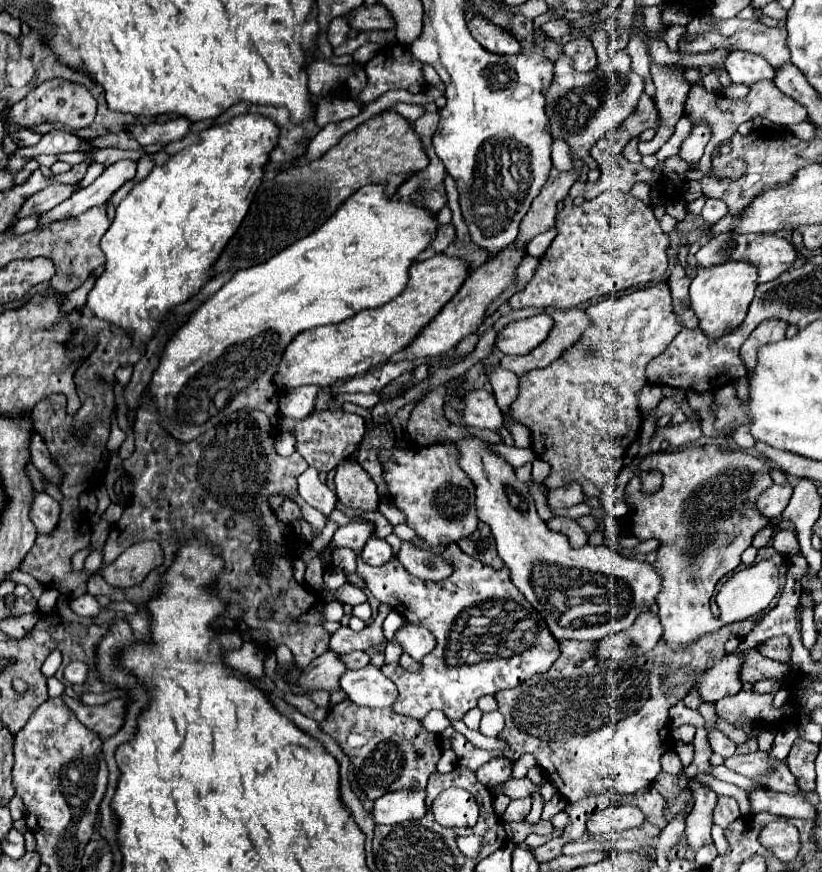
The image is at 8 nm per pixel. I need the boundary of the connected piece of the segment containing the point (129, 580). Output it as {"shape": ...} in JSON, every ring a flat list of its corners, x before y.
{"shape":[[154,540,132,544,112,564,98,570,104,580,114,588,130,588,144,582,144,578,164,562,162,548]]}

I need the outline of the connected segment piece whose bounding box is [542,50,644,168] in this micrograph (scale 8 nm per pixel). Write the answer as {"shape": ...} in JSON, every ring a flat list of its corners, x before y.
{"shape":[[626,50,612,52,606,68,598,66,596,70,586,74,576,72,570,58,562,54,554,66,552,84,542,92,546,94,546,116,550,118,552,140,562,138,568,144,570,158,582,160,584,166,594,168,596,162,590,156,590,148,610,130,616,130,636,110,642,92,644,78,632,72,630,56,626,54]]}

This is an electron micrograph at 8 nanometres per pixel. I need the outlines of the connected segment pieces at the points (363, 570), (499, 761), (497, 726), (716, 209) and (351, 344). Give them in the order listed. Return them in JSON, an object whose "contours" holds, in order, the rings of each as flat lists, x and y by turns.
{"contours":[[[450,544,444,550,444,556,448,560,452,556,456,566,454,574,444,582,424,582,416,576,410,576,396,558,380,568,374,568,362,562,360,550,356,552,358,574,364,576,368,590,382,604,390,604,396,612,400,612,410,624,418,624,418,626,426,626,428,630,434,630,438,646,430,654,426,654,426,658,420,660,422,664,420,670,408,672,399,663,384,664,380,668,382,674,390,678,398,688,398,698,392,710,416,720,422,720,430,710,442,710,448,718,460,720,468,710,476,708,478,698,482,698,484,694,496,694,498,690,514,688,520,682,528,680,530,676,546,672,558,658,556,638,550,634,550,630,546,628,542,616,534,610,534,606,530,606,530,602,522,596,522,592,516,590,516,586,510,580,510,570,506,570,506,566,500,570,494,570,466,556,456,544]],[[494,758,488,764,484,764,478,772,476,778,486,786,486,788,494,788,496,784,502,784,510,778,510,770,512,770,512,762,506,758]],[[492,710,492,712,486,712,482,716,482,722,480,722,480,732,484,736,498,736,504,728,504,716,498,712,498,710]],[[706,198,706,206,702,208,702,218,706,224,714,224,718,222,722,216,728,214,728,208,722,200,718,198]],[[436,254,424,262,412,264,408,270,408,284,382,308,362,310,356,316,340,322,304,330,298,334,282,354,282,362,274,374,278,388,298,388,314,384,320,388,332,386,336,380,346,380,358,374,366,374,372,366,384,364,398,350,406,348,418,332,442,310,442,306,458,292,466,280,466,262,460,258,446,258]]]}

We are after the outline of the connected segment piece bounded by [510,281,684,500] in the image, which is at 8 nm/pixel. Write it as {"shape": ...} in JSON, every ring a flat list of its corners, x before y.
{"shape":[[658,282,656,284,650,284,644,289,634,290,634,292,628,292,624,296,618,296,618,298,606,298,598,304,592,304,588,306,586,310,586,316,590,318,590,326,582,332,582,338,578,340,578,344,570,346,570,350,566,354,562,354,562,358,558,358,558,362,552,362,550,366,542,368,542,370,532,370,524,376,518,378,518,396,516,400,512,402,512,418,516,418,520,424,528,426,528,430,532,432,532,450,536,452,536,456,544,462,550,464,550,474,548,478,544,480,544,484,548,486,548,490,556,490,560,486,566,486,570,482,578,482,582,486,582,492,584,492,584,498,590,500,590,498,598,498,602,494,602,490,616,480,616,476,620,474,622,466,624,466,624,454,628,450,628,446,640,436,640,426,642,426,642,414,640,414,640,408,638,408,638,390,646,384,646,364,656,358,658,354,662,354,668,344,676,338,676,334,684,328,684,324,680,322,680,316,674,314,674,308,672,308,672,296,670,296,670,290,667,282]]}

